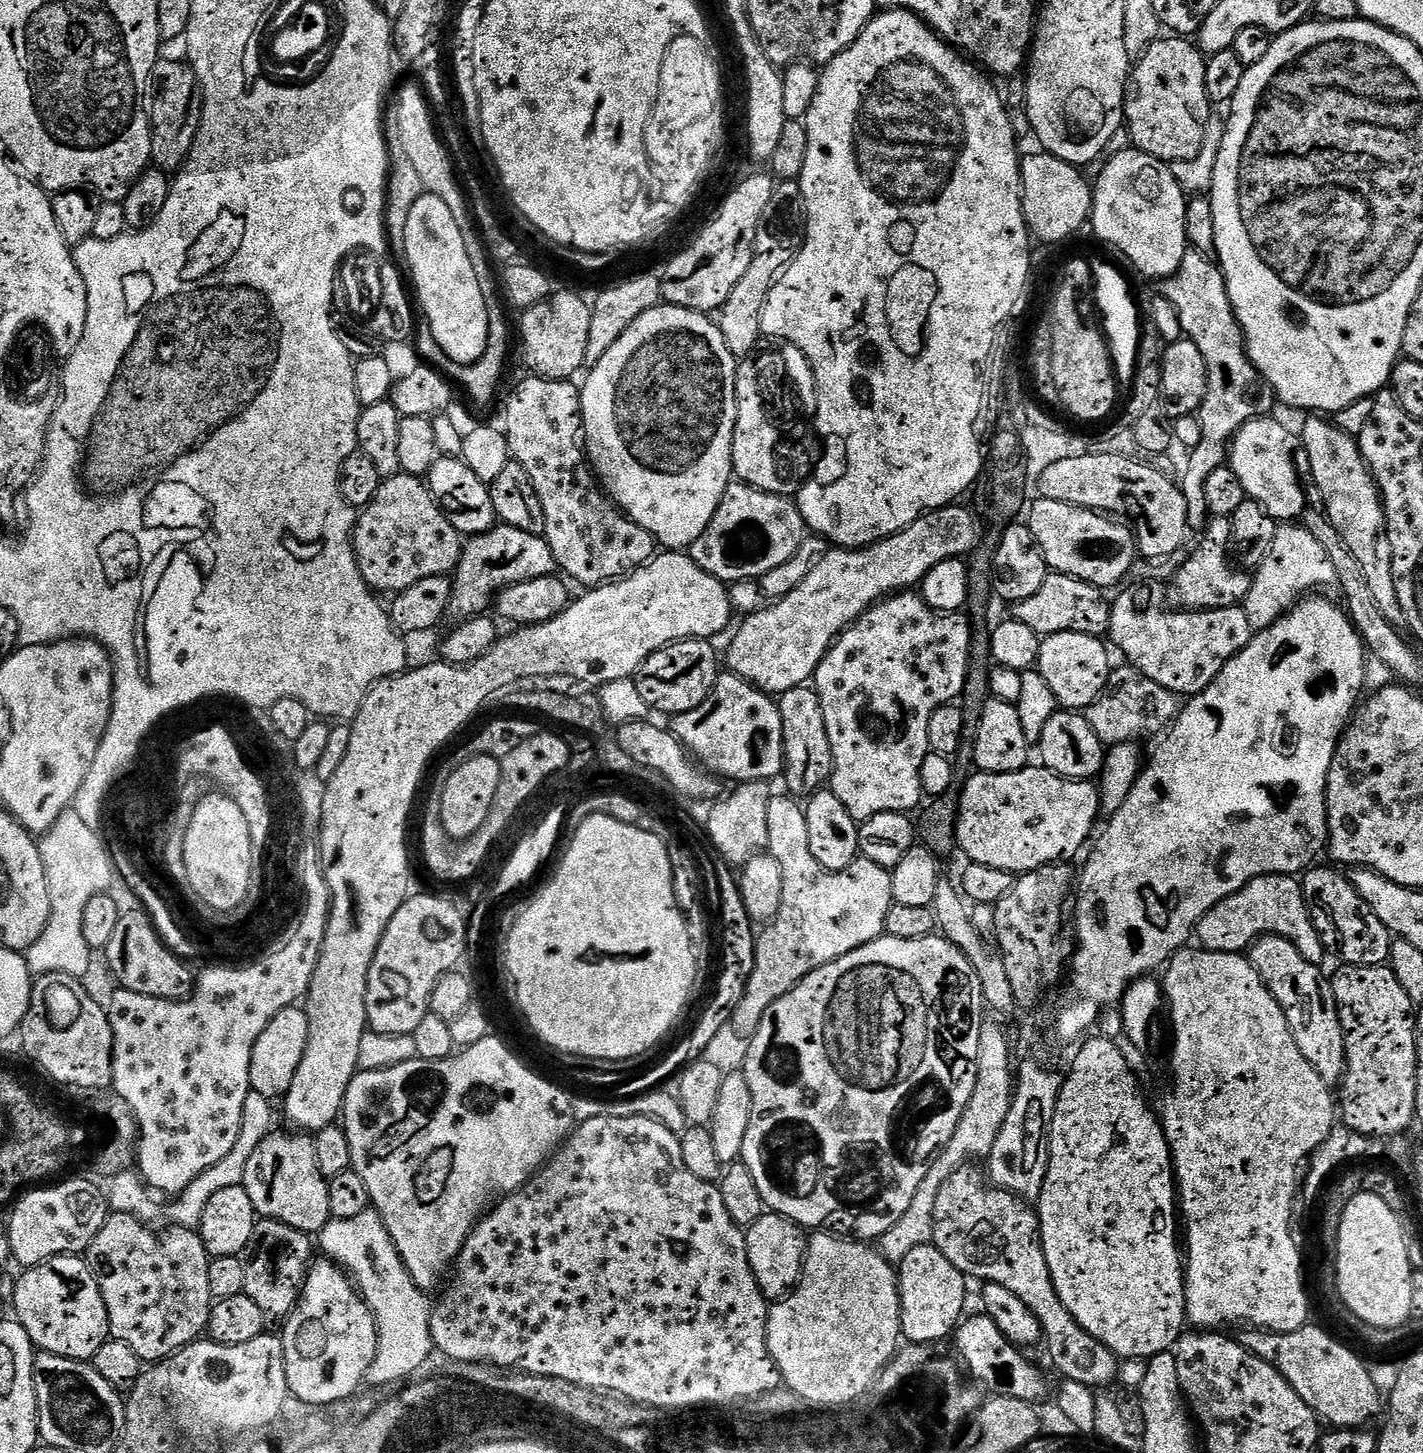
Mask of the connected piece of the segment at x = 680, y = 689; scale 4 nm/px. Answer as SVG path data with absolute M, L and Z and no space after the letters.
M711 639L679 640L649 656L635 677L638 694L646 698L649 709L671 714L689 712L711 696L718 675L716 648L712 644Z

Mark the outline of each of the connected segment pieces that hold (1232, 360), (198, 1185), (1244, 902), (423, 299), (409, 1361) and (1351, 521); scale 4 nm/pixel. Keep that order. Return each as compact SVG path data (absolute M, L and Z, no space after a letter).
M1189 250L1184 255L1184 261L1176 275L1163 281L1164 290L1162 296L1175 305L1177 314L1183 328L1183 335L1202 350L1202 358L1206 358L1208 367L1208 393L1204 399L1204 405L1198 413L1202 426L1202 440L1196 448L1191 449L1188 460L1188 469L1182 479L1182 491L1186 498L1186 510L1188 511L1188 527L1196 530L1203 529L1210 519L1208 511L1208 499L1204 482L1210 478L1212 471L1225 463L1230 452L1230 441L1235 437L1244 425L1251 420L1267 417L1272 412L1272 407L1277 407L1278 401L1275 392L1269 386L1268 381L1261 376L1254 362L1248 356L1248 345L1244 338L1244 329L1240 327L1236 317L1236 307L1230 302L1230 294L1226 290L1224 272L1219 263L1207 252Z
M251 1092L247 1095L246 1104L243 1106L243 1124L242 1134L239 1135L238 1142L235 1143L234 1150L227 1155L218 1165L211 1168L194 1180L187 1187L187 1190L182 1192L176 1208L174 1221L177 1225L183 1227L195 1227L201 1223L204 1216L205 1208L208 1206L211 1198L215 1193L221 1192L226 1188L233 1188L241 1185L244 1179L244 1168L247 1166L253 1152L257 1146L271 1133L272 1127L272 1104L271 1101L265 1098L264 1095L257 1092Z
M1259 876L1252 880L1241 892L1235 892L1233 896L1227 896L1217 908L1212 908L1204 917L1198 928L1198 940L1205 949L1210 952L1238 952L1243 953L1245 949L1256 943L1261 936L1285 936L1294 946L1298 946L1300 953L1307 958L1311 964L1323 965L1325 963L1326 949L1316 923L1312 920L1310 905L1304 899L1304 889L1301 881L1296 876Z
M426 194L419 196L414 206L410 206L402 255L412 267L416 296L428 319L427 331L434 334L438 346L442 346L444 353L454 362L478 362L488 345L488 303L482 298L482 286L466 250L466 238L458 226L458 218L454 218L450 206L446 206L442 198Z
M371 1211L358 1214L358 1218L346 1218L337 1220L335 1218L328 1221L328 1225L318 1233L318 1244L325 1248L327 1255L335 1263L339 1264L341 1269L350 1273L351 1279L358 1285L358 1291L364 1300L368 1303L368 1308L376 1320L376 1334L378 1344L382 1352L382 1364L384 1360L384 1376L388 1380L407 1381L411 1372L416 1372L428 1360L428 1355L434 1352L434 1343L432 1341L432 1310L433 1305L428 1304L429 1297L410 1278L402 1258L398 1254L395 1242L390 1238L383 1220L379 1215Z
M1320 414L1307 417L1302 431L1304 450L1309 456L1313 482L1334 529L1342 534L1343 541L1362 562L1363 572L1370 582L1371 593L1378 609L1395 626L1404 624L1404 611L1398 602L1398 590L1394 582L1392 547L1388 533L1388 519L1384 517L1384 502L1376 478L1364 460L1364 453L1357 437L1335 428L1331 419Z

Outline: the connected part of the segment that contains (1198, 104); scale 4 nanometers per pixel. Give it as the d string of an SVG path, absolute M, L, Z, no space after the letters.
M1176 34L1167 38L1155 40L1135 65L1136 97L1127 101L1126 127L1131 143L1147 156L1165 162L1194 160L1209 135L1208 65L1191 39Z

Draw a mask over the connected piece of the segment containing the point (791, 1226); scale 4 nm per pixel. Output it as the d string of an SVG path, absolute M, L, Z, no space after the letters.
M765 1214L758 1222L746 1229L748 1237L748 1257L754 1270L754 1278L769 1302L783 1300L789 1296L804 1274L804 1262L808 1250L805 1229L790 1218L775 1214Z

